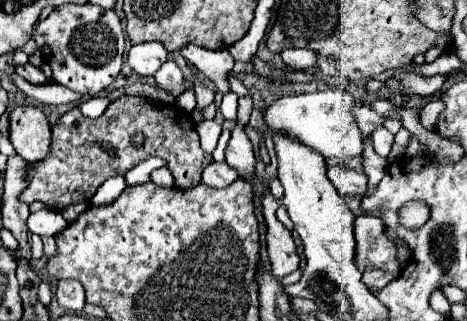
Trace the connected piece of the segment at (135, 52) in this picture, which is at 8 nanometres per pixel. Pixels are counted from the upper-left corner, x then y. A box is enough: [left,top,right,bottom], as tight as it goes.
[129,41,169,75]

